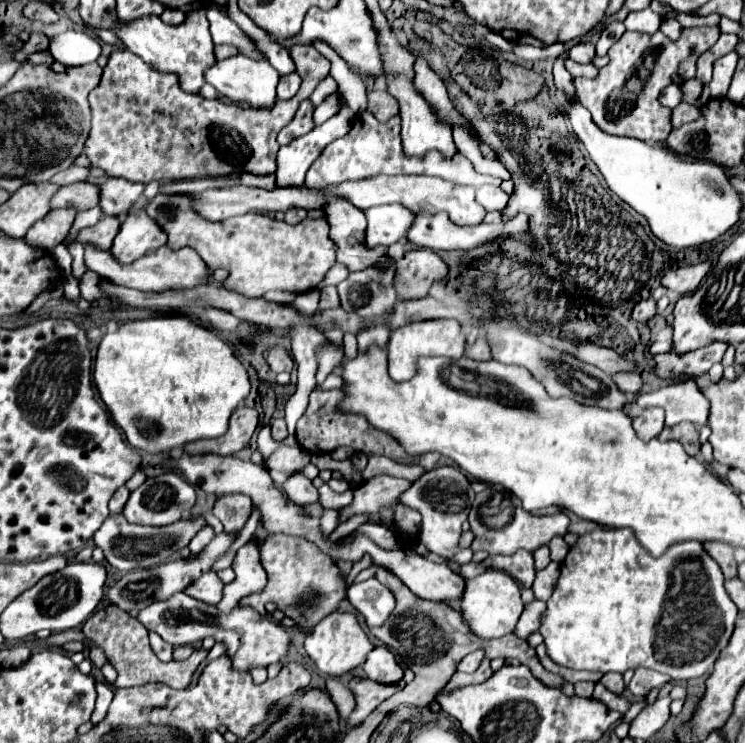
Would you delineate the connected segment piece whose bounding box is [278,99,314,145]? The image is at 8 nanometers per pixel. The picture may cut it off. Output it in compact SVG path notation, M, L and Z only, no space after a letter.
M308 99L302 101L300 107L298 107L298 111L296 111L296 115L294 115L294 119L278 133L278 143L280 145L288 145L292 139L296 139L296 137L312 131L314 129L312 111L314 111L314 107L310 105L310 101Z

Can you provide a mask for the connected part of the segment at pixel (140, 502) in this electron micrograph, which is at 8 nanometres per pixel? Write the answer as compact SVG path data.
M164 473L164 475L148 477L136 491L132 491L122 515L136 525L162 527L190 517L190 509L194 505L196 505L196 489L190 483L186 483L186 479L182 479L180 475Z

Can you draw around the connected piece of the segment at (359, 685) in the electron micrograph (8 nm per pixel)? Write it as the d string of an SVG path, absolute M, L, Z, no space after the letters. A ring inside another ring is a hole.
M356 677L356 679L352 679L350 689L356 695L356 703L358 703L356 711L350 715L350 721L348 721L348 727L354 727L378 703L382 703L384 699L388 699L398 689L398 685L386 685L386 683L376 683L376 681L370 681L370 679L364 679L364 677Z

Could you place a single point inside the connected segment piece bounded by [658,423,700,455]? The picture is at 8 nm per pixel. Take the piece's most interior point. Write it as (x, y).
(686, 433)

